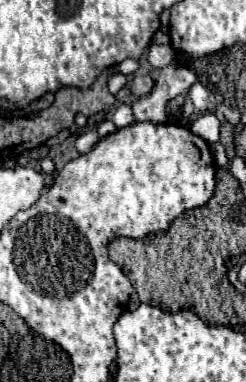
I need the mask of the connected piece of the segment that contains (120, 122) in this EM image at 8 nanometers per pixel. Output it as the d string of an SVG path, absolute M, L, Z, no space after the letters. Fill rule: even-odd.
M118 107L116 113L114 113L114 117L112 117L112 123L114 123L118 129L128 127L128 125L132 125L134 121L136 121L136 119L134 119L130 107Z

